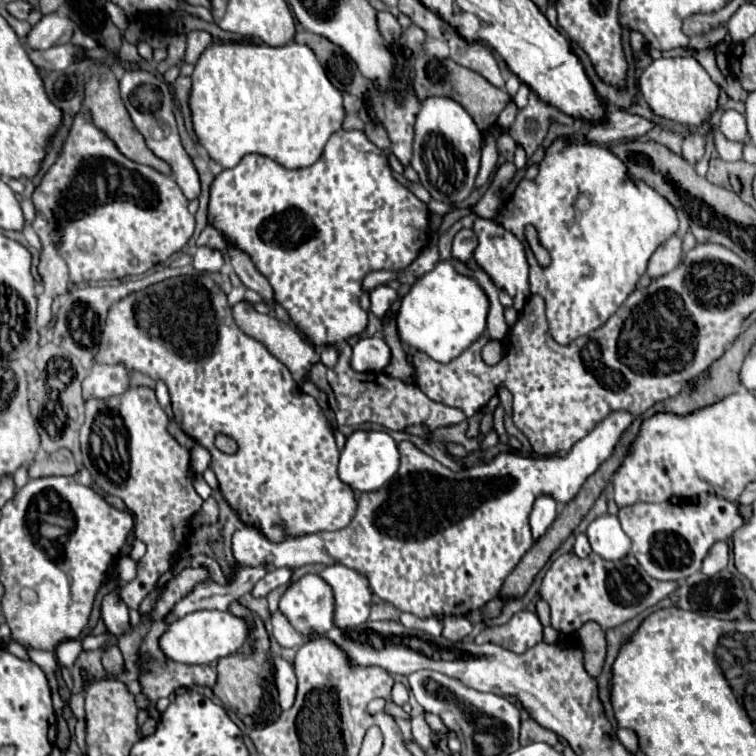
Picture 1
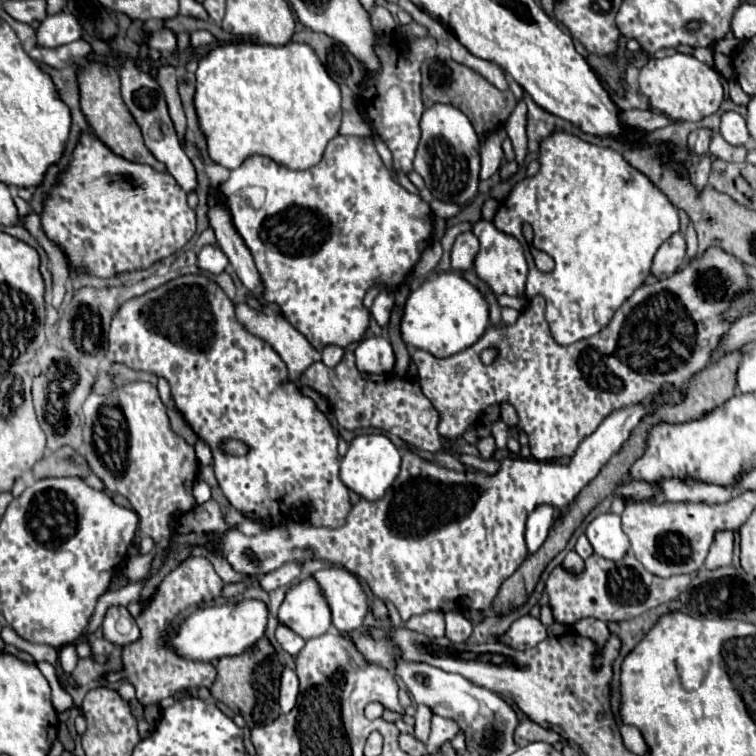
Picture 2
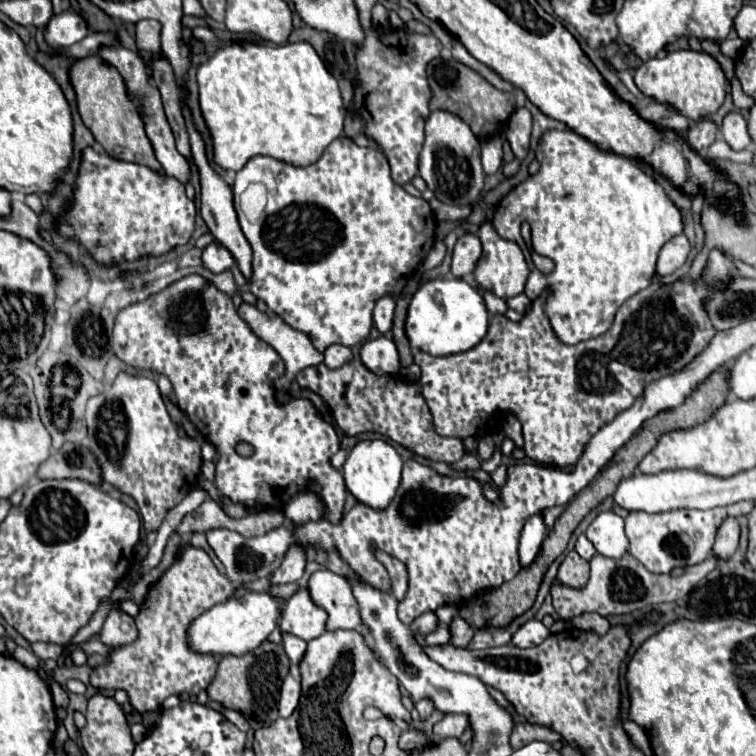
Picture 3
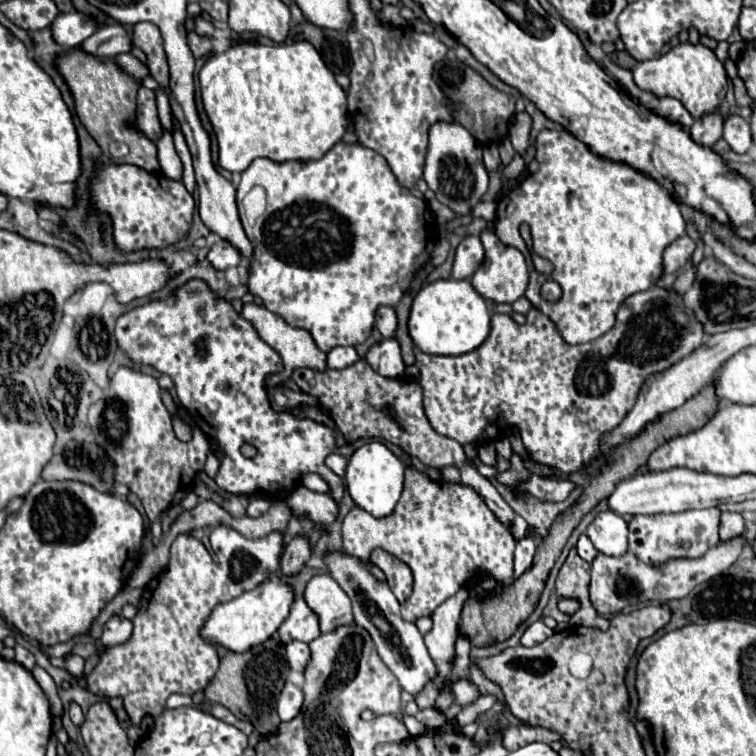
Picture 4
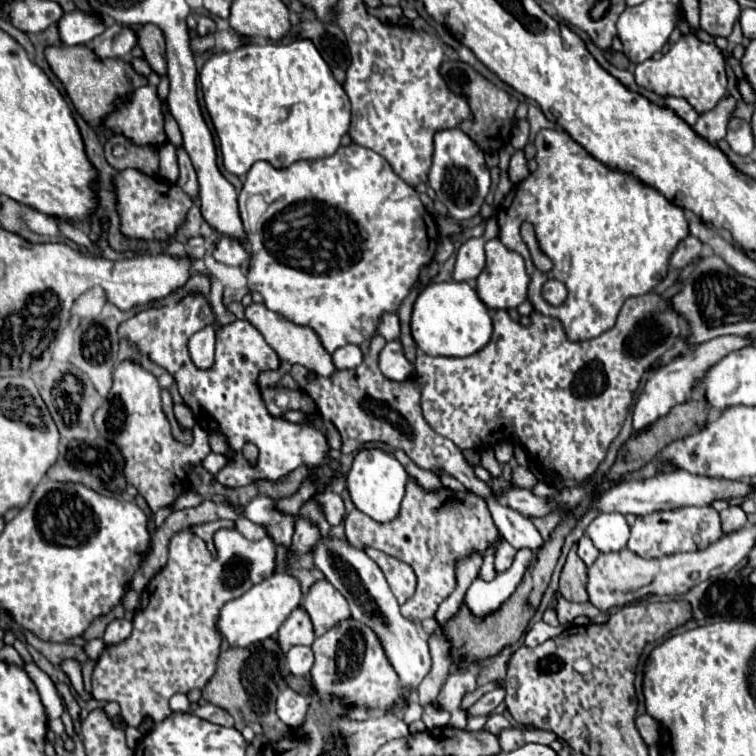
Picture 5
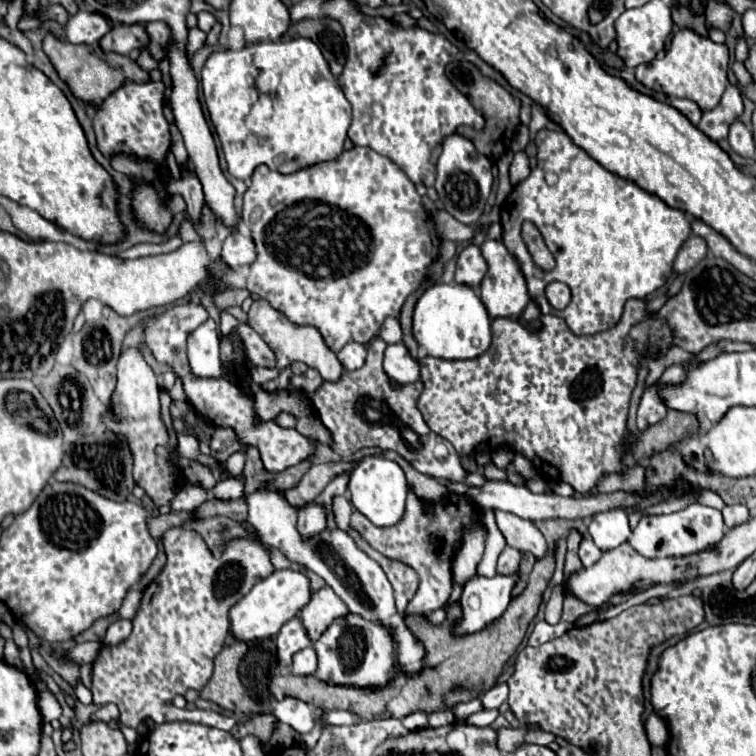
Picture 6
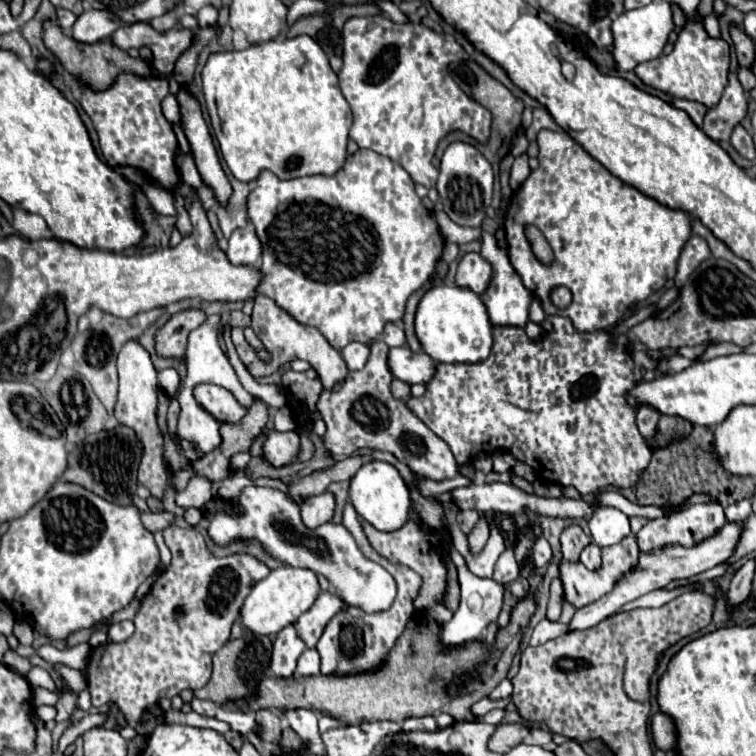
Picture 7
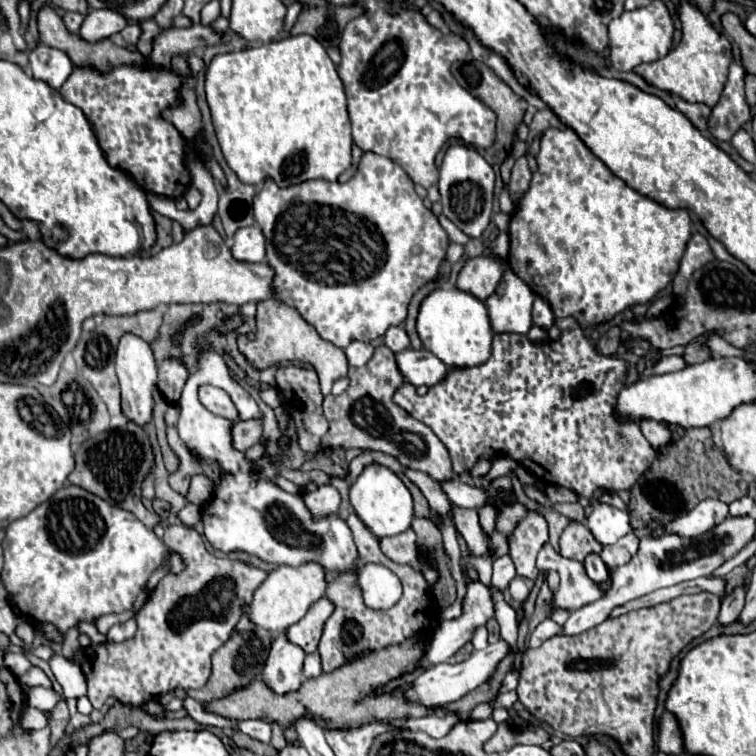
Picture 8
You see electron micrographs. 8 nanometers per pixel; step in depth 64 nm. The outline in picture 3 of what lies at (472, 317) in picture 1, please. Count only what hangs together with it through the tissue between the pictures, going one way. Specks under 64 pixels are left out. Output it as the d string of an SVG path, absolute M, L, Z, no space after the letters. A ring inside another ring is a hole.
M462 278L428 280L416 290L408 304L404 324L410 346L420 348L432 356L450 356L474 348L488 330L488 310L482 294Z

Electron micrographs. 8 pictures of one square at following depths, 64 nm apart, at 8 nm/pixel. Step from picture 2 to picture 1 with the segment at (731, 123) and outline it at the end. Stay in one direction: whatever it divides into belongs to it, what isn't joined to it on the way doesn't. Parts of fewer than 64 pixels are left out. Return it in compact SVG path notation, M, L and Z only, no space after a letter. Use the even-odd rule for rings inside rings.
M726 110L722 114L720 120L720 132L728 138L728 140L736 140L736 142L746 142L748 140L748 132L746 132L746 120L740 112L736 110Z

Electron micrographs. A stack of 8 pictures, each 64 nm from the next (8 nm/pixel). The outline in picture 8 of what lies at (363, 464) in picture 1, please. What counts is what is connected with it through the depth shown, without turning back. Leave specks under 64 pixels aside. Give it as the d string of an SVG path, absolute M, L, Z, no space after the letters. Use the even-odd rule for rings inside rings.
M370 464L360 472L356 482L350 486L350 502L354 506L354 512L360 516L360 520L378 538L394 536L394 534L408 530L410 522L414 518L410 490L390 468L386 468L382 464Z

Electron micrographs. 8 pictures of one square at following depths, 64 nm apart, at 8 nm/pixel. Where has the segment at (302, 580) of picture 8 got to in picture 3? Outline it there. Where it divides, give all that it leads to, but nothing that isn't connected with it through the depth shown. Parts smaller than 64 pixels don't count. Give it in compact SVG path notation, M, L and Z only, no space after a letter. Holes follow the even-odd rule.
M250 592L238 600L228 600L222 604L214 604L198 618L192 620L188 628L188 648L196 654L232 654L242 656L252 652L258 644L262 644L268 634L276 628L280 616L280 600L270 596L268 592Z

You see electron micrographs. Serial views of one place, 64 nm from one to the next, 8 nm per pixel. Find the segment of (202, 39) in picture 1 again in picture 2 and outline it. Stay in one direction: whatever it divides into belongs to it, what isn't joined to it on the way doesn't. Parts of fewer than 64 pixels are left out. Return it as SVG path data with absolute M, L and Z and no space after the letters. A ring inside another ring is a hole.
M196 30L196 32L190 34L190 44L192 44L194 48L198 48L198 46L208 46L208 44L214 44L214 42L216 42L216 38L214 38L210 32L206 32L206 30Z

